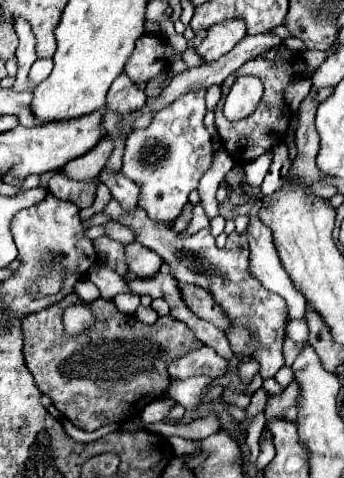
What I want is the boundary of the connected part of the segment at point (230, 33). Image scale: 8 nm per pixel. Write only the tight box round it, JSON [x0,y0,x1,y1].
[196,19,246,63]

